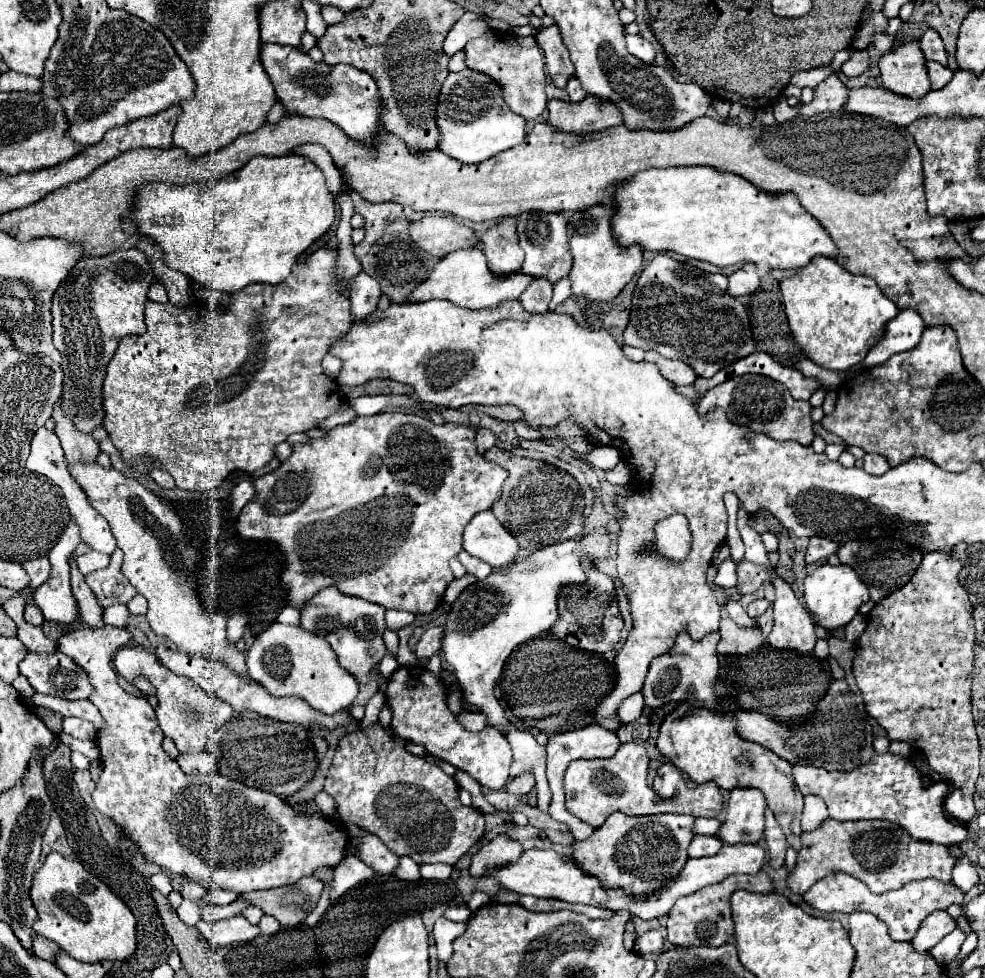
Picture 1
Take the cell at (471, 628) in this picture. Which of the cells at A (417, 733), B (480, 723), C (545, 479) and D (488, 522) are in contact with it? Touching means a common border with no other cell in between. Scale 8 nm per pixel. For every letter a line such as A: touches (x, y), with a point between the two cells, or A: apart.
A: touches (497, 730)
B: touches (486, 717)
C: touches (555, 543)
D: touches (507, 565)

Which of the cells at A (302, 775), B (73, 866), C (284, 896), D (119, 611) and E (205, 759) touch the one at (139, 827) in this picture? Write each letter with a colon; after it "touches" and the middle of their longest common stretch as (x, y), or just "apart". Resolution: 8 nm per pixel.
A: touches (253, 787)
B: apart
C: touches (277, 887)
D: touches (115, 626)
E: touches (180, 766)

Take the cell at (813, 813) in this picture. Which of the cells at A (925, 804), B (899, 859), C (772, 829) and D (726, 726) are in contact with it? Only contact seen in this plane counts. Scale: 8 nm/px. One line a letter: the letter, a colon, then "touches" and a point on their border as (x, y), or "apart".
A: touches (822, 799)
B: touches (817, 827)
C: apart
D: touches (801, 815)

